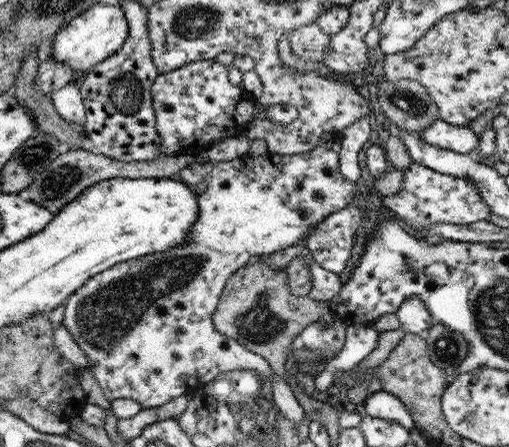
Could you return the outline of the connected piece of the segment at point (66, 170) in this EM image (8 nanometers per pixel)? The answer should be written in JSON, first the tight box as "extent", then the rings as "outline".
{"extent":[16,149,194,214],"outline":[[[70,149],[66,153],[60,154],[48,168],[35,174],[32,183],[26,189],[22,189],[21,193],[16,194],[57,214],[66,204],[80,196],[86,188],[90,188],[100,181],[112,178],[175,178],[177,173],[184,167],[188,167],[192,161],[194,161],[194,155],[179,153],[170,156],[164,155],[155,160],[124,162],[97,150]]]}

